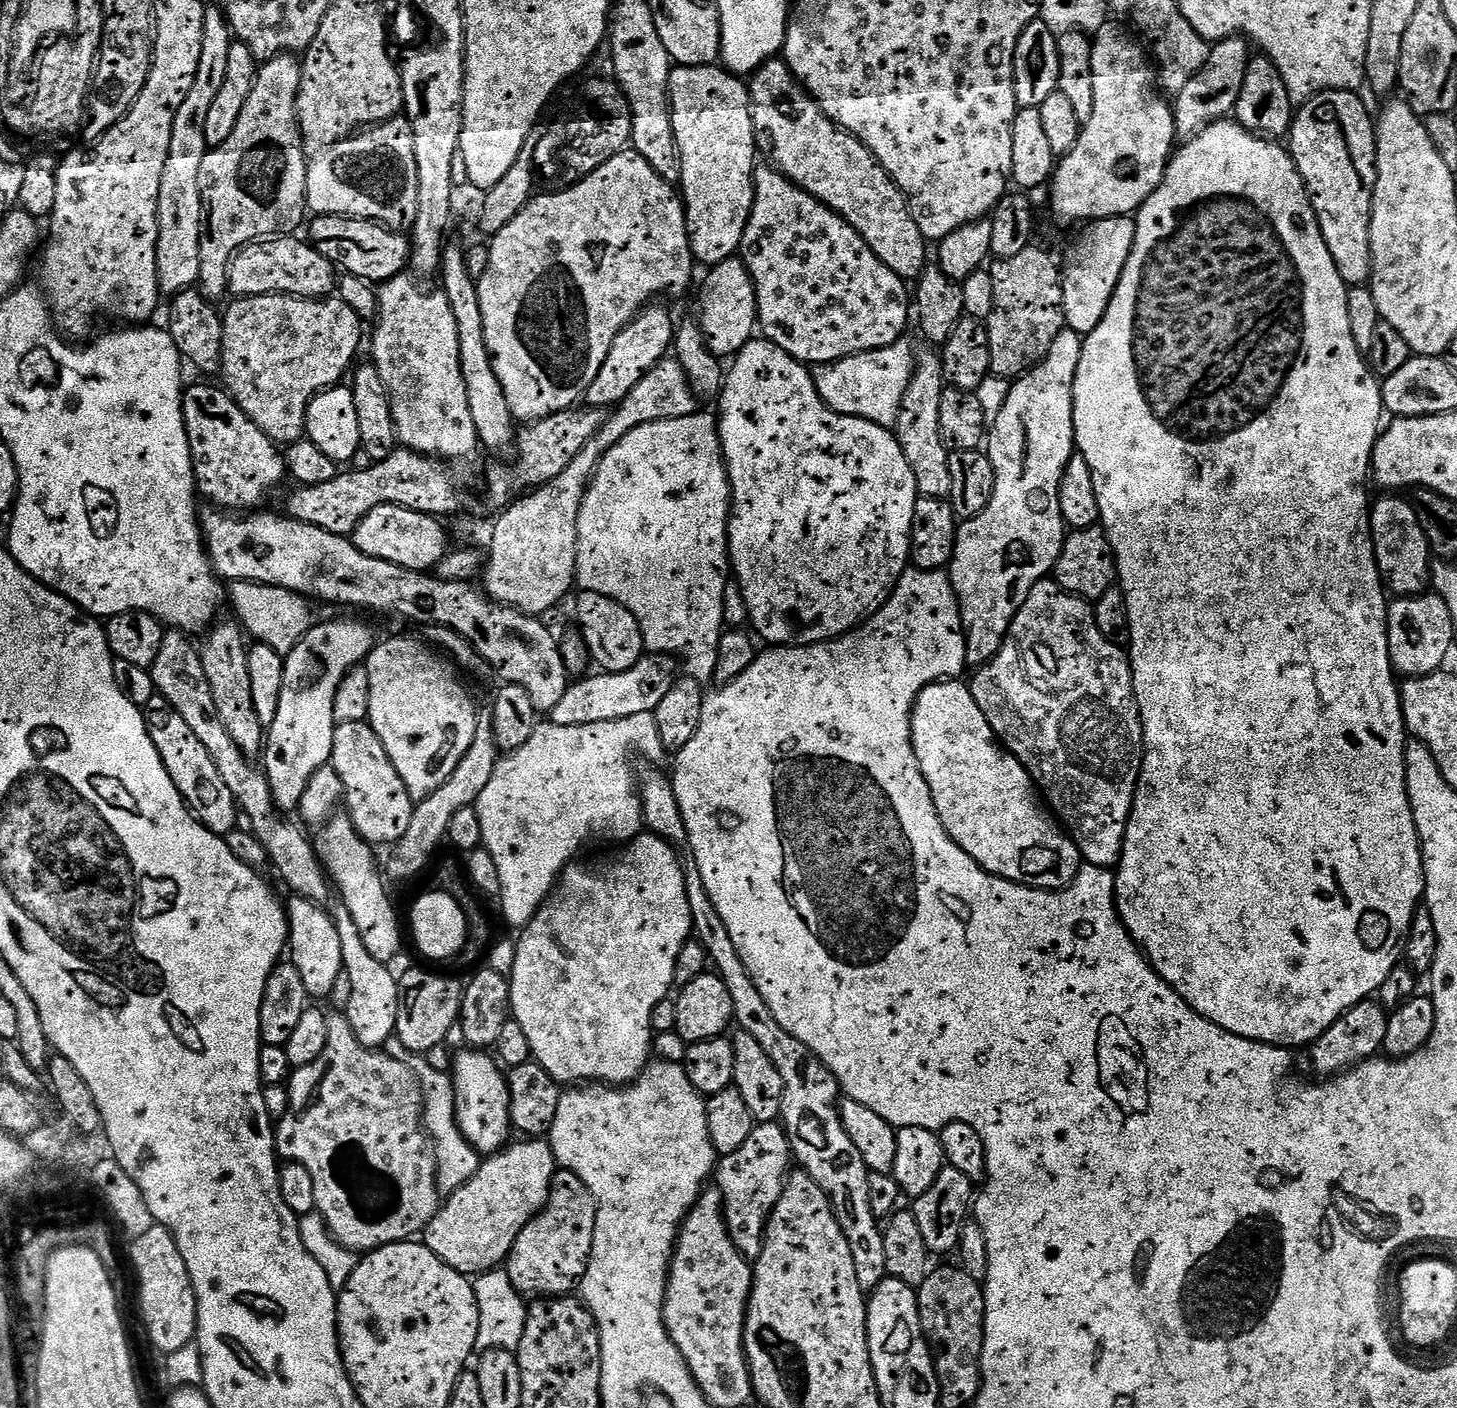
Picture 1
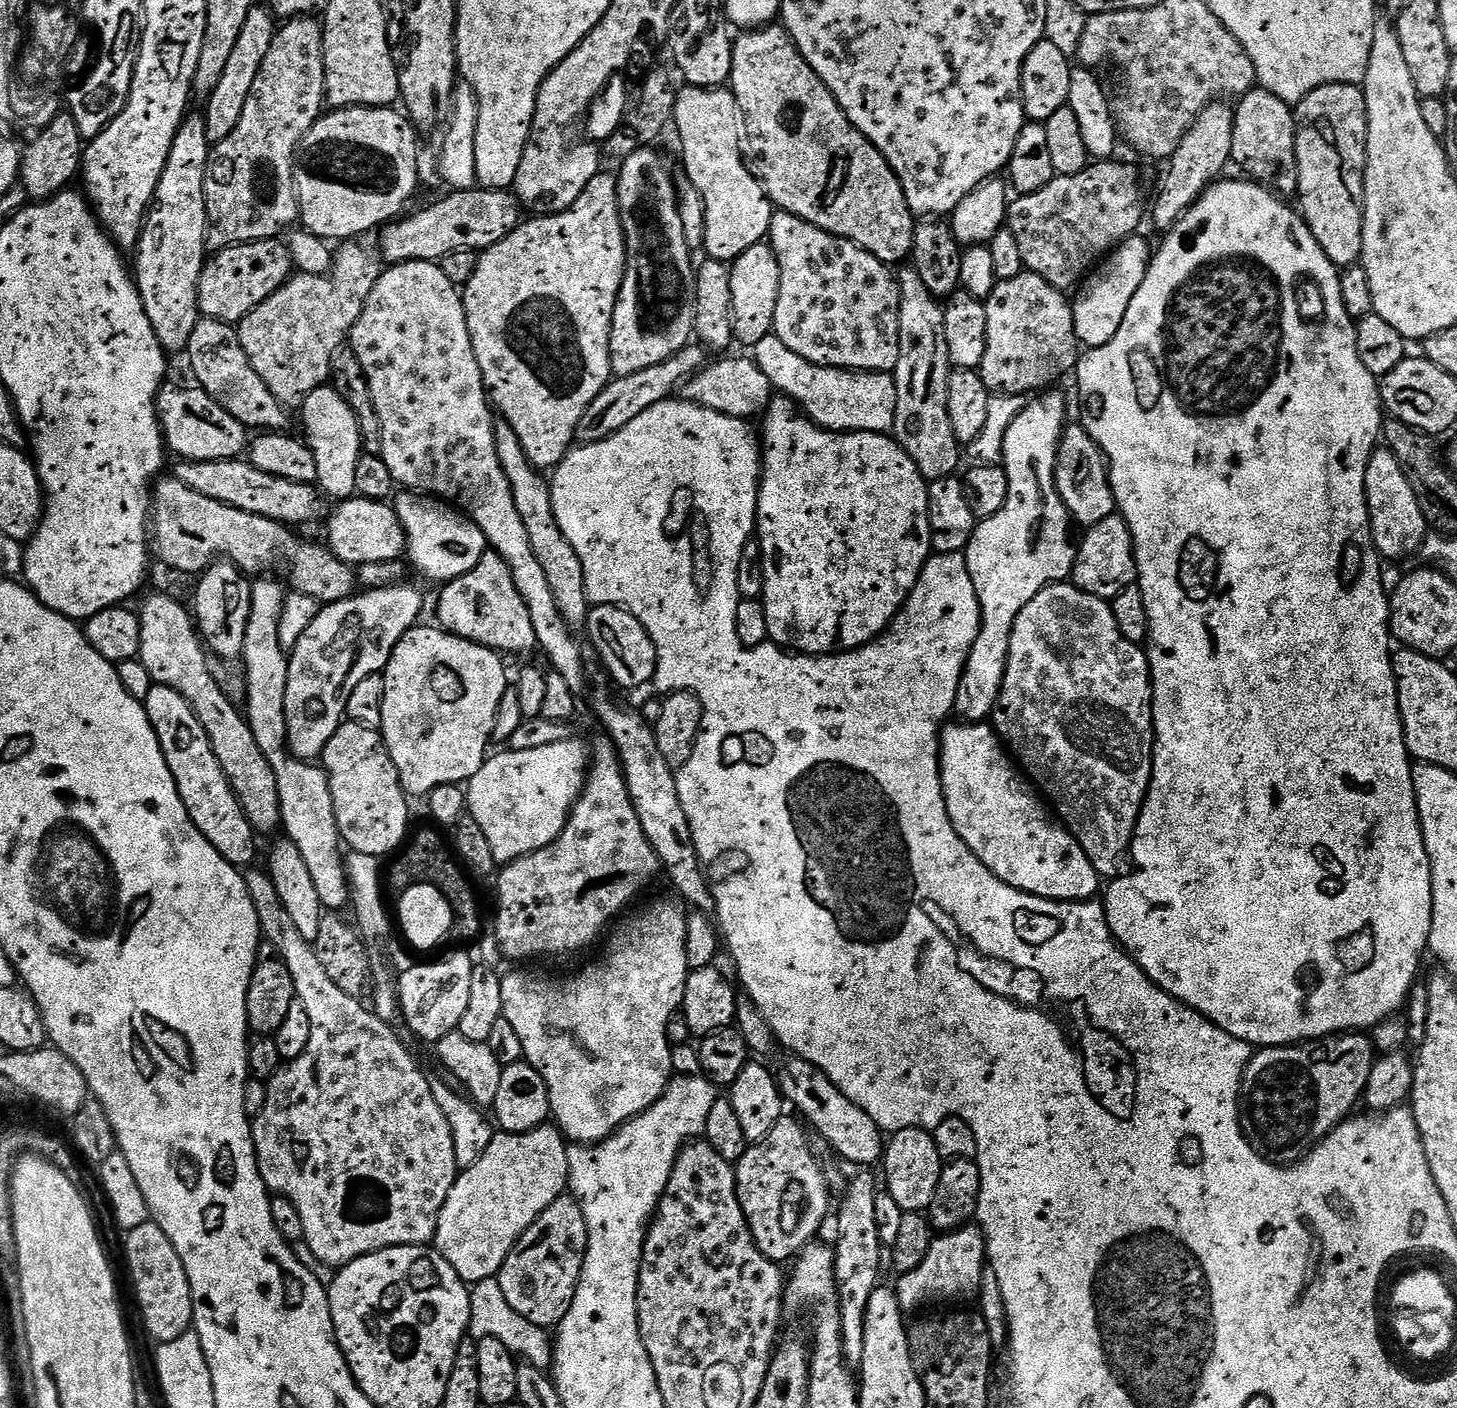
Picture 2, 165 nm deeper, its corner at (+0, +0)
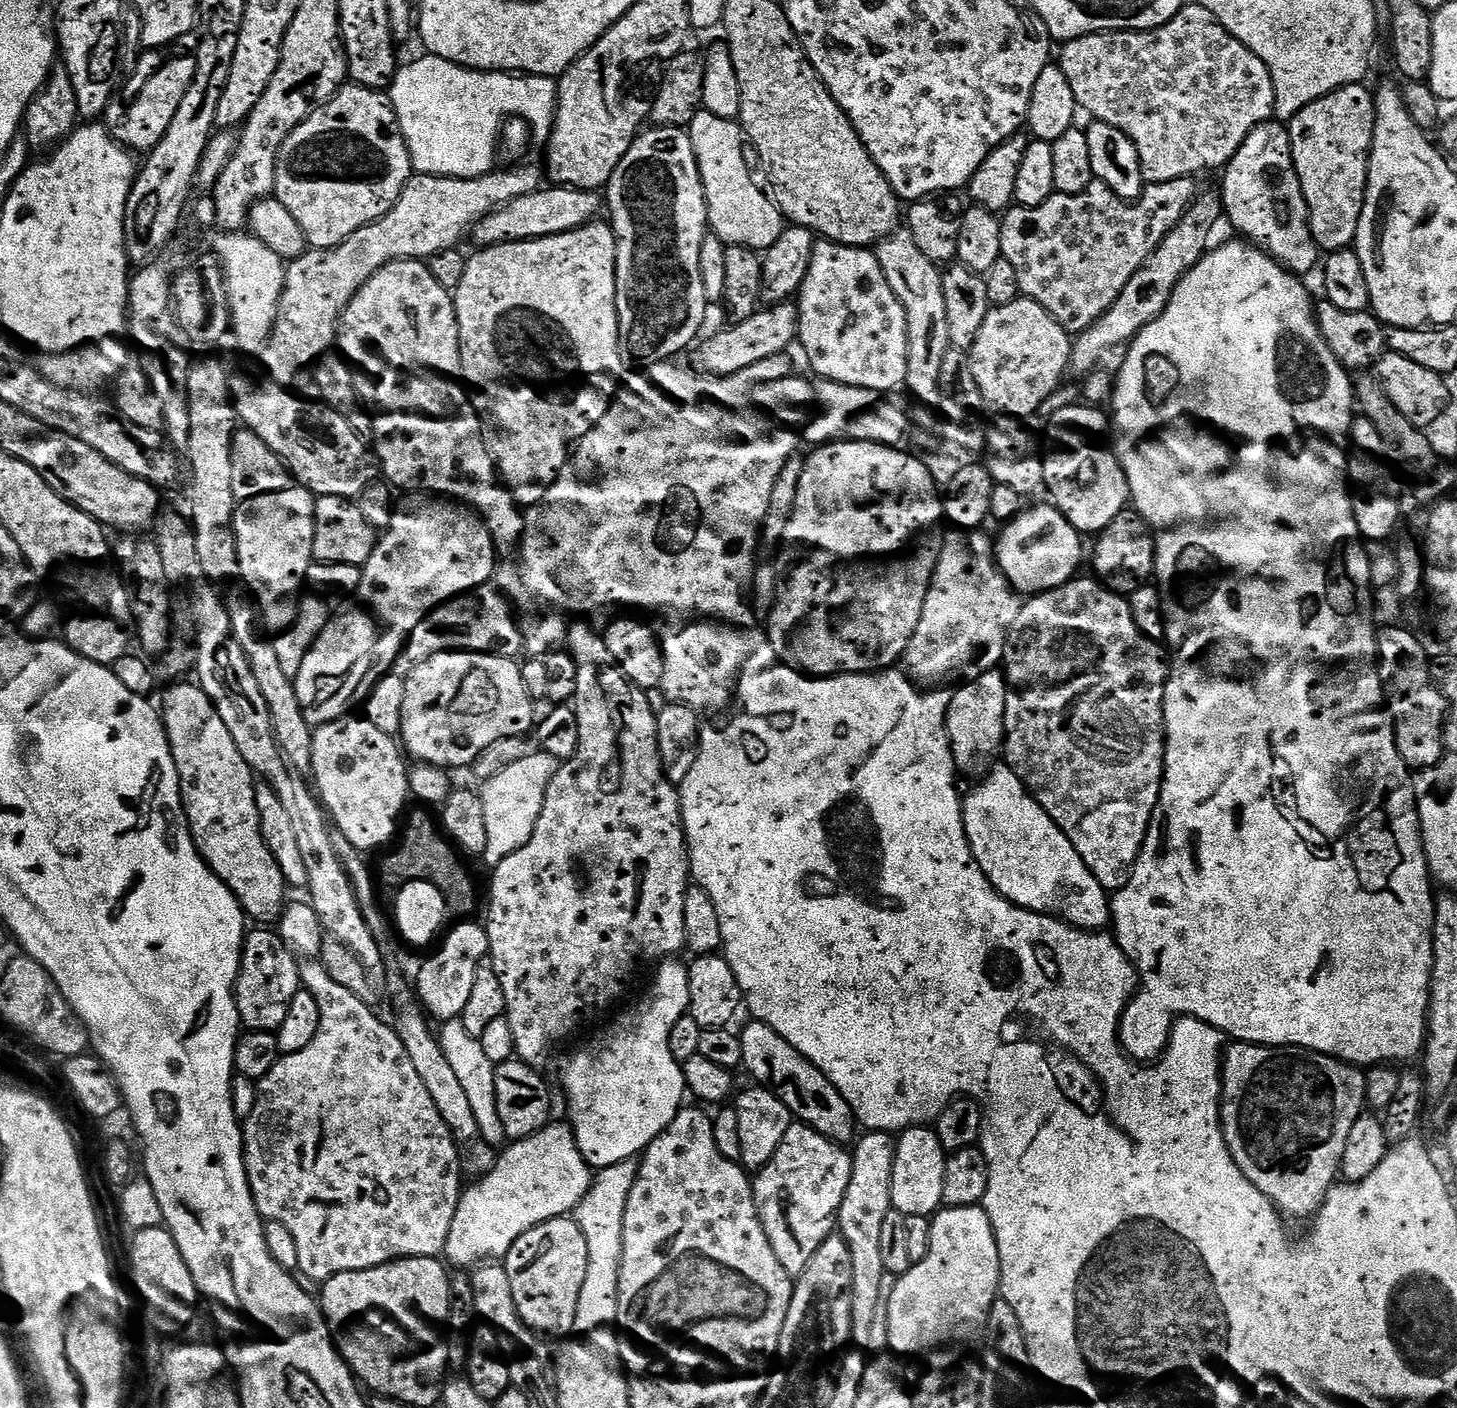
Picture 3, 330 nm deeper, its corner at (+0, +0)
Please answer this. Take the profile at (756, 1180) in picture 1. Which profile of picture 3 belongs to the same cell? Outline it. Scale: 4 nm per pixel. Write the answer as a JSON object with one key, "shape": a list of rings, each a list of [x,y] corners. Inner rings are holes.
{"shape":[[[794,1122],[786,1130],[786,1138],[774,1150],[774,1158],[762,1166],[752,1180],[752,1193],[758,1210],[758,1218],[762,1222],[762,1230],[766,1230],[766,1238],[770,1238],[770,1246],[774,1246],[774,1254],[778,1254],[778,1262],[787,1270],[788,1275],[795,1278],[806,1270],[806,1262],[814,1258],[814,1250],[822,1246],[827,1236],[833,1235],[838,1224],[842,1198],[846,1198],[846,1186],[850,1186],[850,1170],[852,1158],[841,1145],[834,1140],[827,1140],[813,1128]]]}

